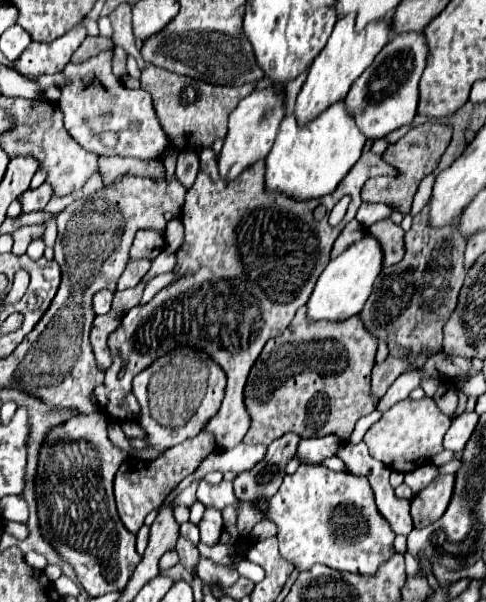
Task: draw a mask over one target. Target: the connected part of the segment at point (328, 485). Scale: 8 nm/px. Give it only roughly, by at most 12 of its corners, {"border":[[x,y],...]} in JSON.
{"border":[[299,465],[257,511],[299,571],[373,575],[395,555],[363,477]]}

